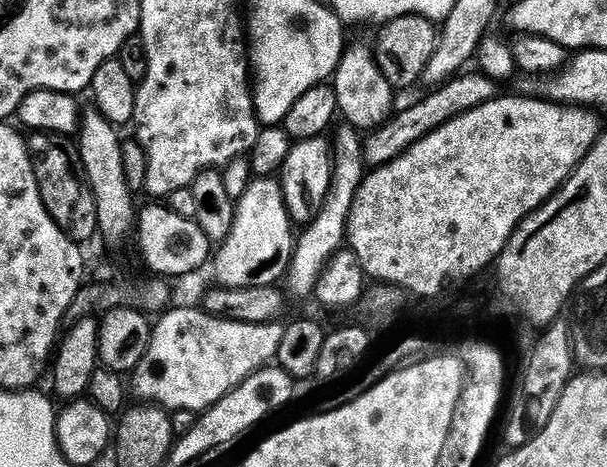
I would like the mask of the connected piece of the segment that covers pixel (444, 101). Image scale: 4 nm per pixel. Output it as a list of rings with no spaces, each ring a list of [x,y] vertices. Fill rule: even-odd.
[[[480,71],[468,73],[455,77],[453,80],[446,82],[444,86],[432,90],[431,95],[423,98],[415,105],[394,114],[385,130],[380,129],[368,134],[366,136],[368,139],[365,139],[363,143],[363,155],[366,164],[372,168],[377,168],[393,162],[415,142],[426,137],[430,131],[437,129],[445,122],[449,122],[459,114],[463,114],[467,110],[475,108],[475,106],[481,106],[483,102],[491,101],[498,96],[498,82],[491,80]]]

